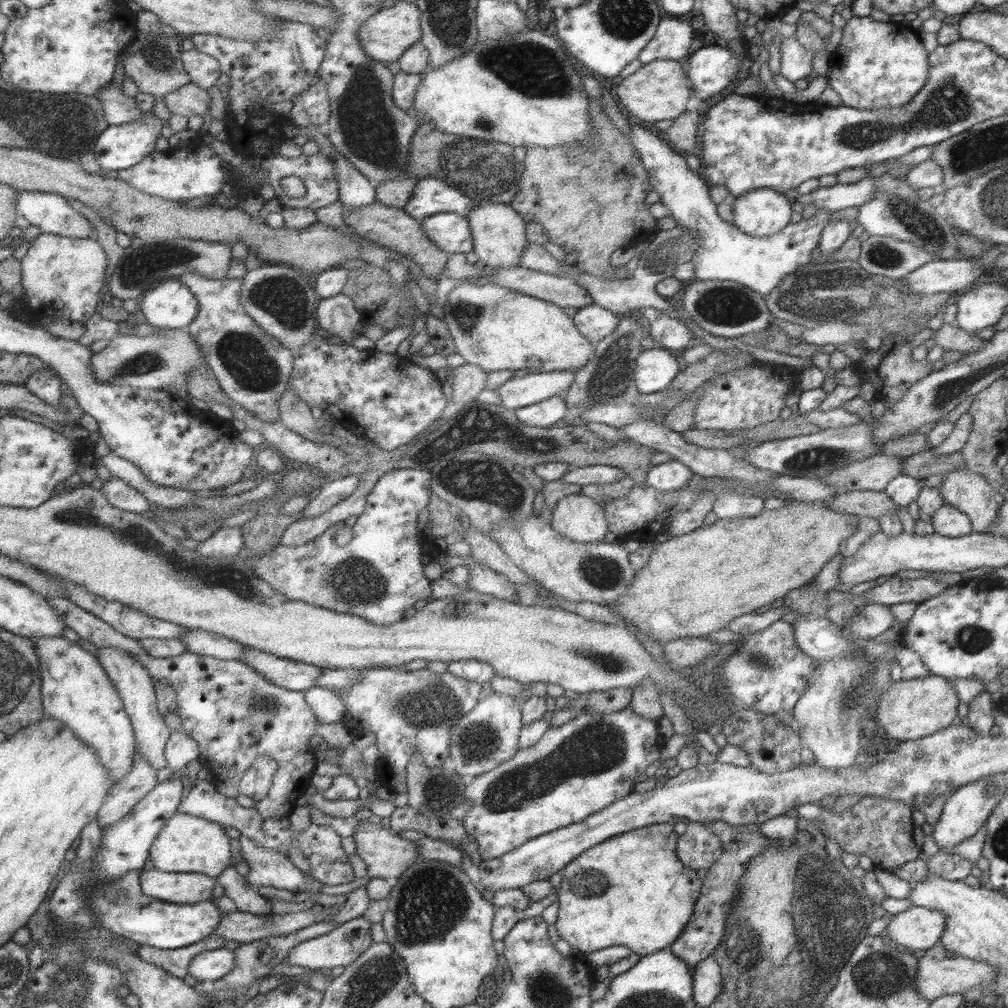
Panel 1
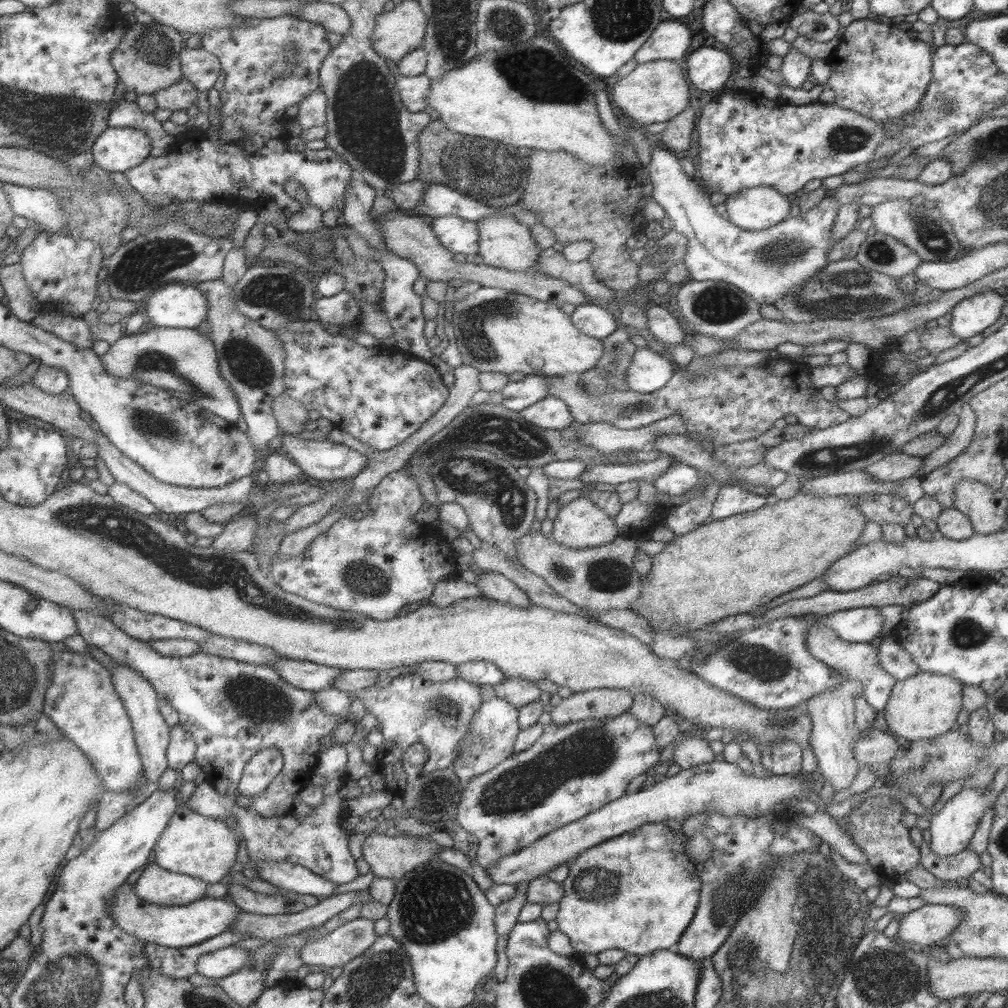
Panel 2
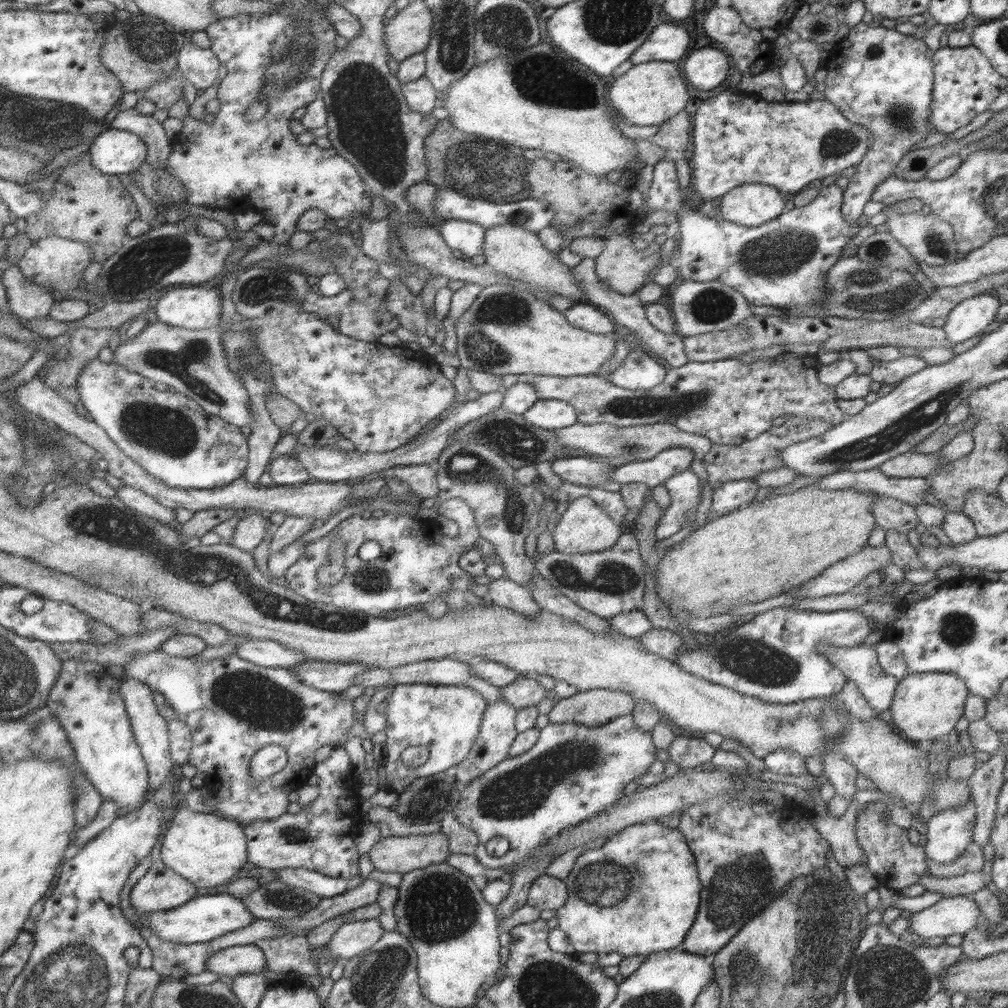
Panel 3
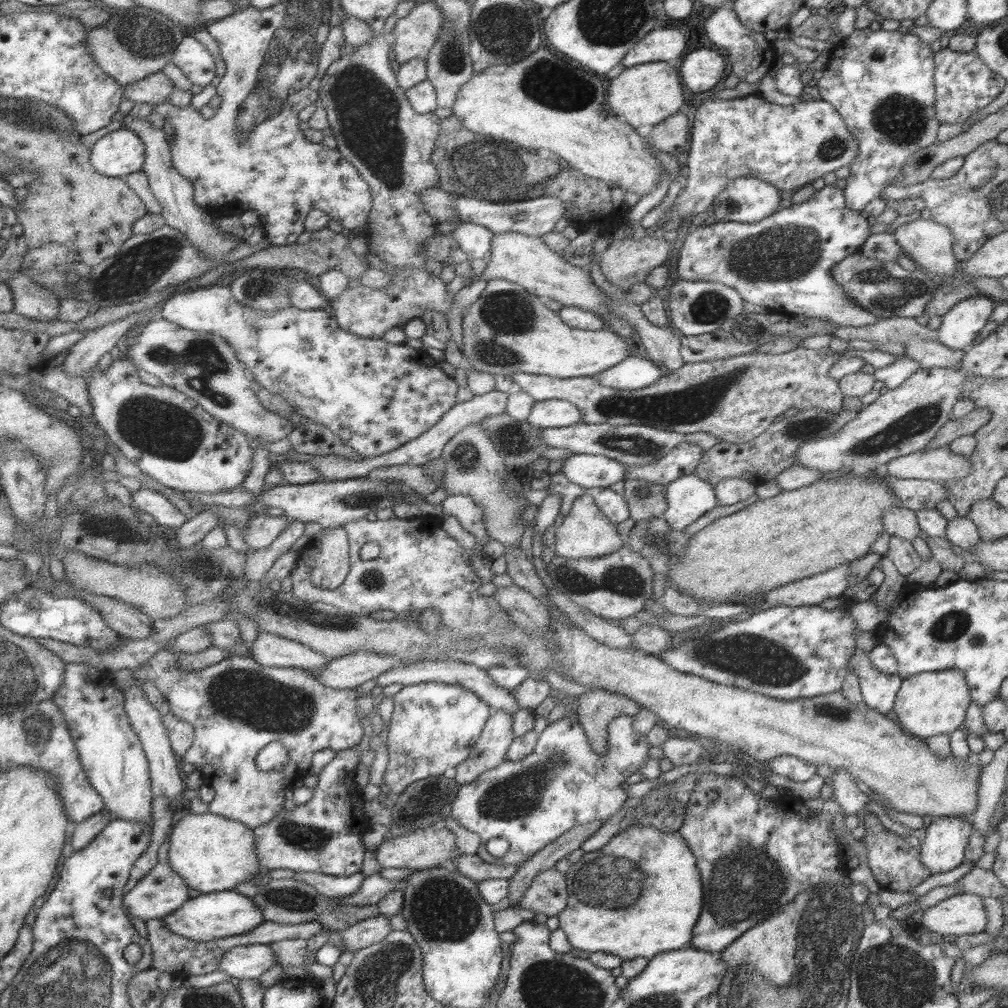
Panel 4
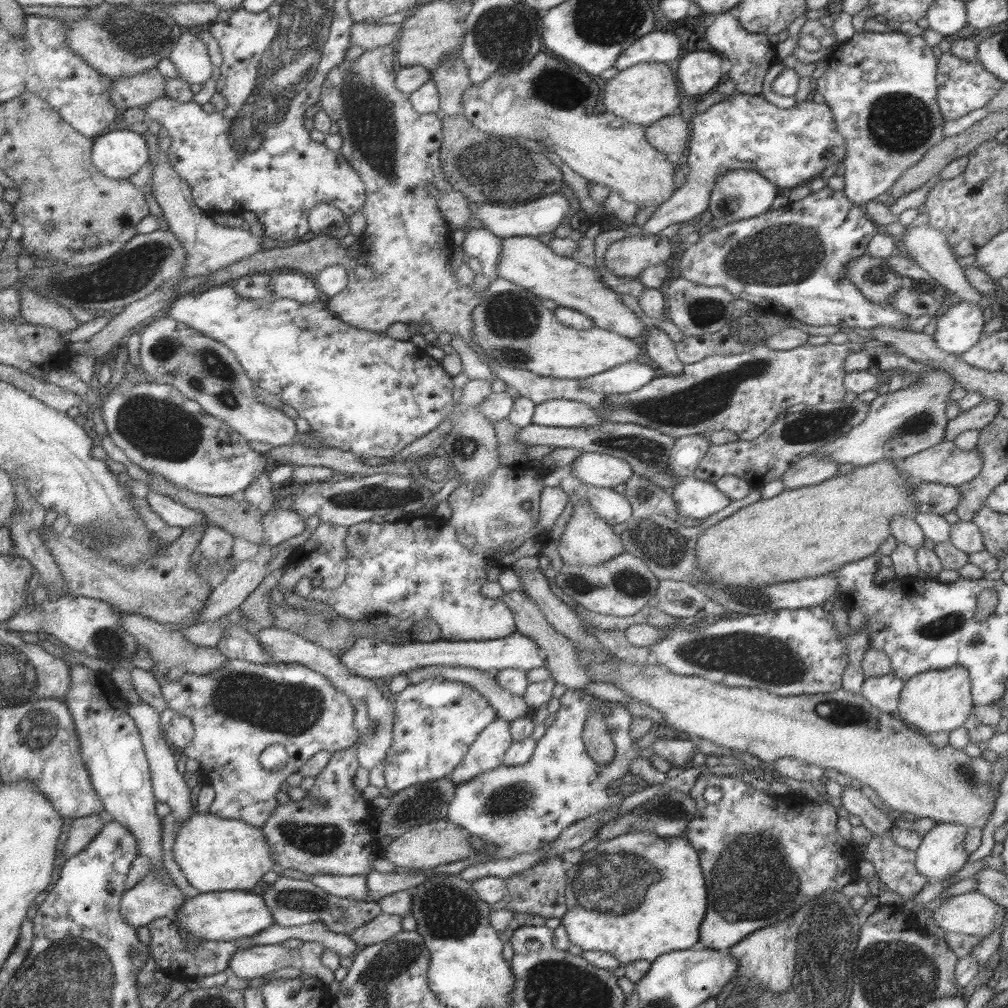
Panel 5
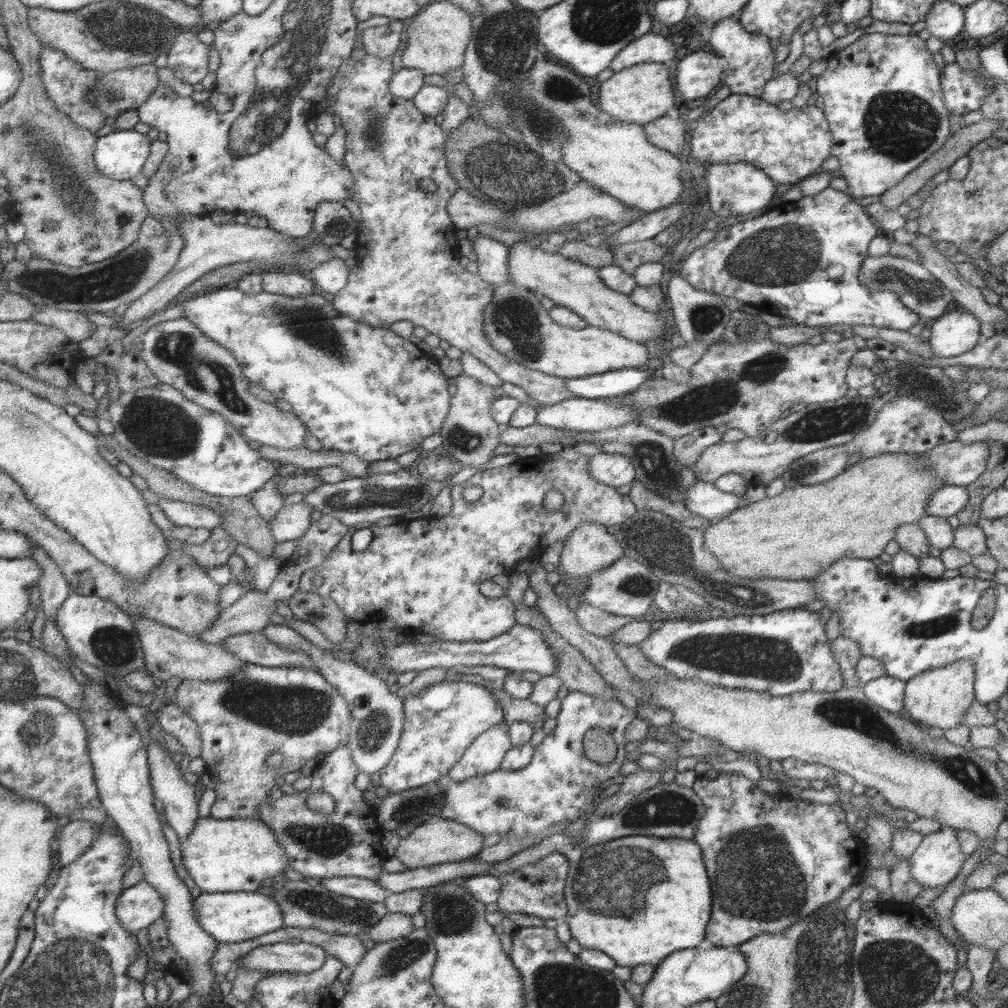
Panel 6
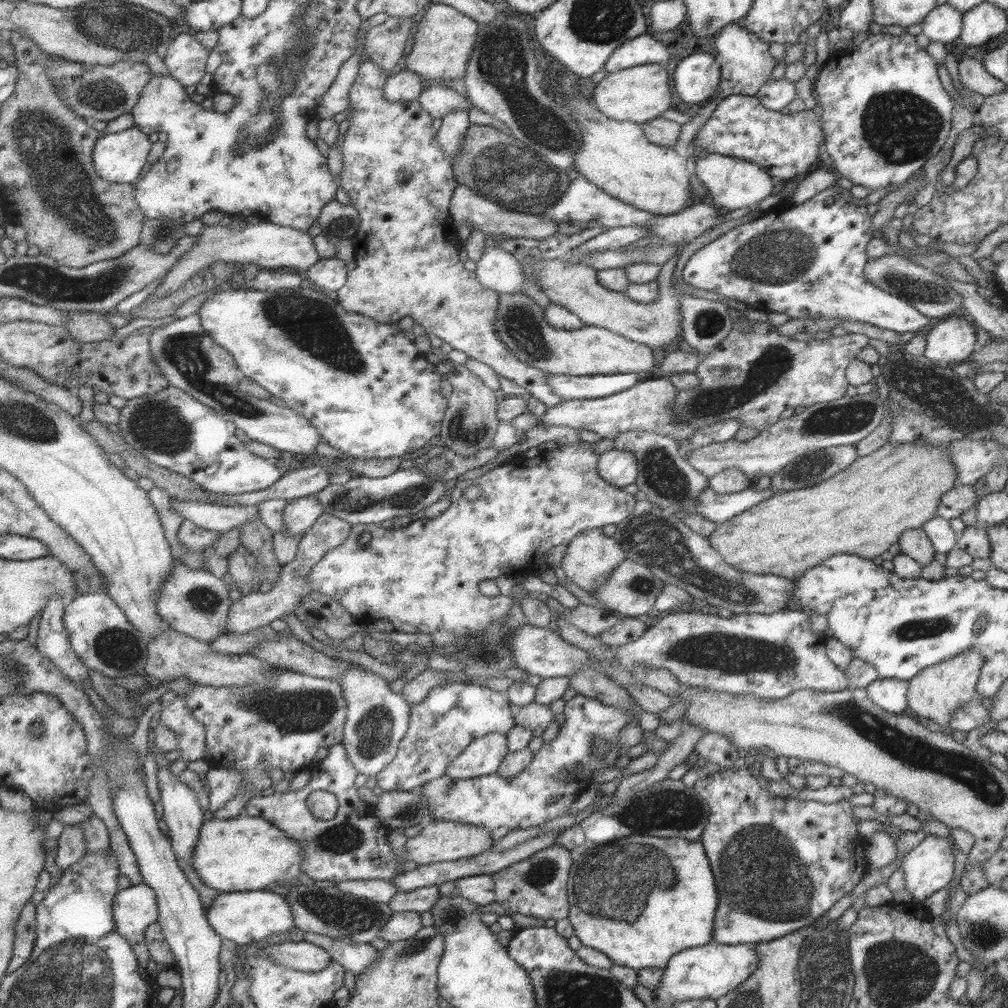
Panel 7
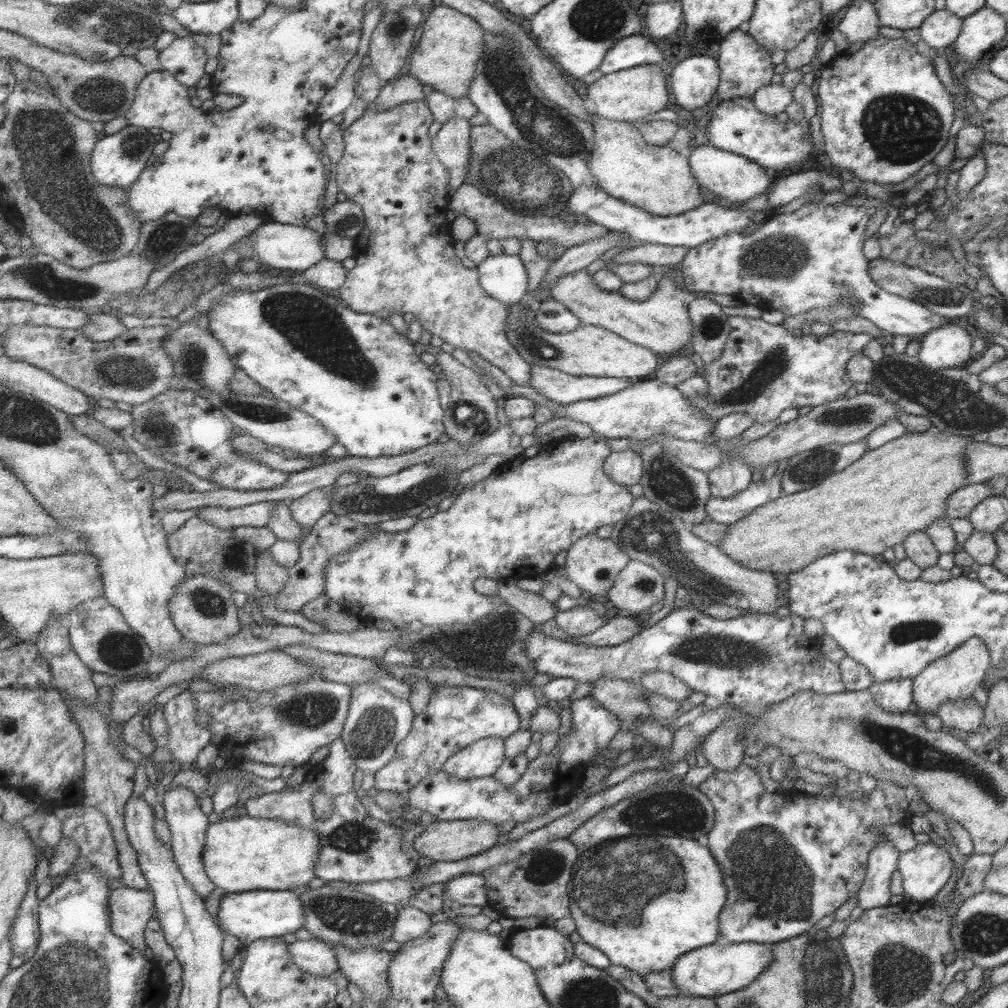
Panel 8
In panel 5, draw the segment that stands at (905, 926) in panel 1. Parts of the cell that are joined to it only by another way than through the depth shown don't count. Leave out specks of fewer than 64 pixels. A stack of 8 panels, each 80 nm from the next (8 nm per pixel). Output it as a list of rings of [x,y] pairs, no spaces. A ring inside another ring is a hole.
[[[973,890],[949,897],[939,908],[933,910],[931,920],[943,932],[958,932],[966,938],[971,935],[985,938],[988,933],[992,932],[993,927],[1000,926],[1001,933],[1006,912],[1005,908],[995,905],[990,898]]]

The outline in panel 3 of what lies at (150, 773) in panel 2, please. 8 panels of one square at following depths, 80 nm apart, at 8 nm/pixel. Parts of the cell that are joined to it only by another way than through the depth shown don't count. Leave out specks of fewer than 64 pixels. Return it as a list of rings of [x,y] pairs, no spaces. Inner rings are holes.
[[[127,675],[121,676],[119,681],[119,695],[121,695],[124,710],[129,717],[135,742],[140,748],[141,757],[143,757],[145,767],[147,767],[149,787],[154,792],[163,781],[168,780],[173,767],[175,767],[171,763],[168,751],[168,722],[157,711],[153,702],[153,696],[151,696],[152,691],[145,684],[141,684],[141,682],[137,682]]]

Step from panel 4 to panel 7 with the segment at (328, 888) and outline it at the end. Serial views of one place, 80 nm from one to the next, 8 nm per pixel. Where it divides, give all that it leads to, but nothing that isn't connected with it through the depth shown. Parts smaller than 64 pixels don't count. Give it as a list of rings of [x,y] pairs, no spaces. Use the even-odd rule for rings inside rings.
[[[347,879],[334,882],[334,888],[357,898],[382,903],[388,903],[389,899],[399,891],[385,879]]]

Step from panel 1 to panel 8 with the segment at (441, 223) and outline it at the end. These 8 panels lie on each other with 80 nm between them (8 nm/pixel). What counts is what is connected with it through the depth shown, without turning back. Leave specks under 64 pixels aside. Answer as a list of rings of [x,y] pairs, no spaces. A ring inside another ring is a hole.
[[[491,253],[487,255],[475,269],[478,271],[478,284],[489,298],[495,298],[495,300],[499,300],[499,302],[505,306],[515,304],[515,302],[523,301],[525,299],[528,276],[526,268],[518,255]]]

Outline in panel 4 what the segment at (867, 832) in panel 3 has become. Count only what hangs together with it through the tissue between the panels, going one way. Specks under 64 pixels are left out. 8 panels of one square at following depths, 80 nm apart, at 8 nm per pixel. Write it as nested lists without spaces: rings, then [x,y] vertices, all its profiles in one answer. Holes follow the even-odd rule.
[[[873,813],[863,816],[863,830],[861,841],[868,850],[868,867],[881,888],[909,892],[930,876],[930,870],[921,864],[920,847],[912,847],[901,835],[887,830]]]

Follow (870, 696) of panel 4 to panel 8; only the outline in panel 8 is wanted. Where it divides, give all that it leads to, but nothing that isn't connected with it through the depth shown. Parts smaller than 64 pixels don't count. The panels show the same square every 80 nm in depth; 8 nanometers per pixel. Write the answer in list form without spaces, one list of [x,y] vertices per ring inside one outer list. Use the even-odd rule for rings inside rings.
[[[895,679],[872,684],[866,689],[882,710],[893,713],[907,713],[913,702],[913,680]]]

